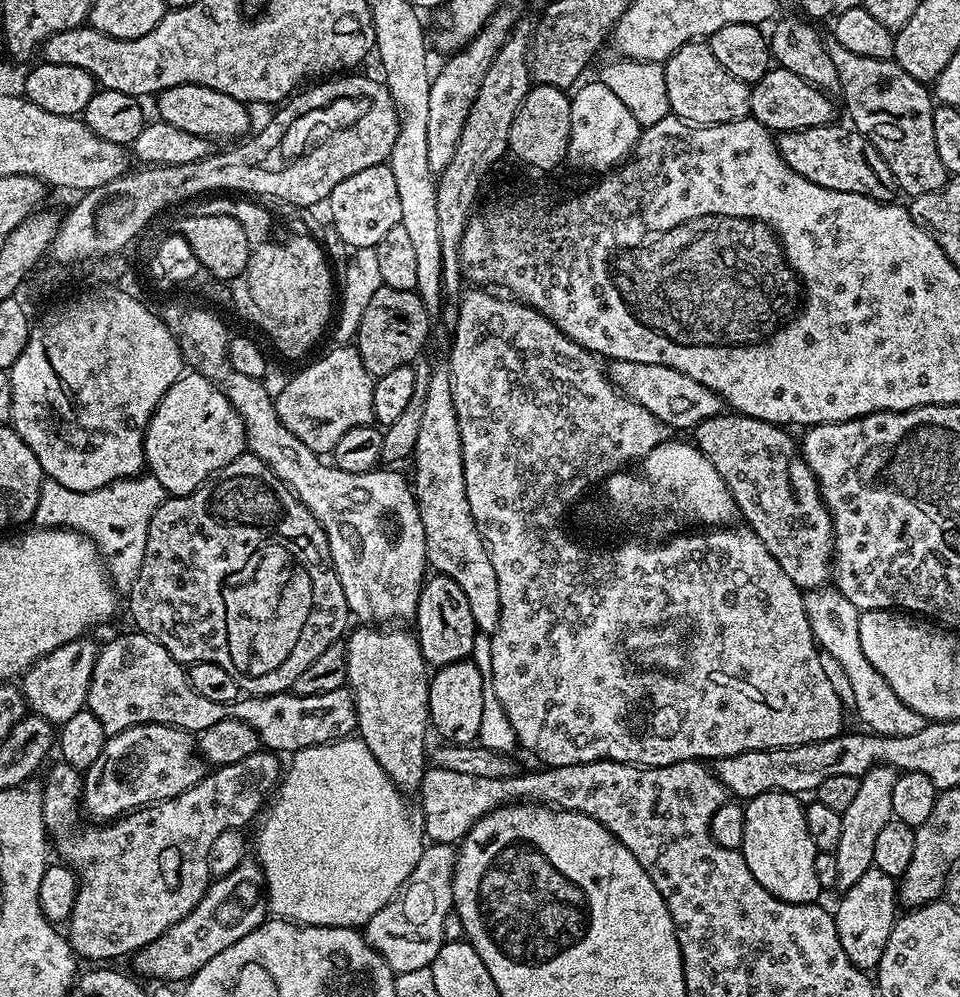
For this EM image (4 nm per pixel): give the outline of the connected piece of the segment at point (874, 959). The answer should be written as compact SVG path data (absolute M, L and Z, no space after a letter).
M873 867L854 882L854 886L843 889L840 905L834 908L838 942L842 942L842 950L846 950L846 958L854 962L854 966L865 970L874 970L880 964L882 950L886 950L886 942L890 938L890 930L898 919L898 884L890 874L882 874L882 870Z

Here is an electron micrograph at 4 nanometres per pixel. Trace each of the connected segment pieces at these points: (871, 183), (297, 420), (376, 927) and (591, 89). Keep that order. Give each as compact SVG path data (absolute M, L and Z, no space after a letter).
M839 123L823 124L806 130L781 132L775 137L776 148L782 162L826 190L838 190L846 194L862 194L883 204L895 201L898 196L896 179L886 166L886 158L858 131L851 127L839 128Z
M336 346L321 360L308 364L284 389L274 396L276 413L281 422L310 450L331 454L338 438L354 426L372 424L374 414L374 377L366 370L359 352L352 346Z
M429 843L398 895L363 925L368 945L386 958L393 972L399 974L431 966L439 948L445 943L446 918L453 911L452 879L456 853L457 849L451 844Z
M599 78L583 84L575 89L572 96L572 133L567 163L584 172L603 174L623 164L632 155L632 147L638 142L642 126L634 114L630 114L630 109L614 95L614 90L610 90L610 86L603 84Z

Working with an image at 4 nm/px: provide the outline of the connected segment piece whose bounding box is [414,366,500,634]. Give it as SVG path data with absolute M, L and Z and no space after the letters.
M444 366L437 367L430 378L422 427L418 429L415 460L414 491L422 518L422 530L426 530L428 563L439 575L454 578L454 582L462 586L470 601L470 614L474 614L477 629L481 633L491 634L500 621L498 574L494 574L490 554L470 514L470 502L466 498L466 474L462 470L462 438L452 393L452 374Z

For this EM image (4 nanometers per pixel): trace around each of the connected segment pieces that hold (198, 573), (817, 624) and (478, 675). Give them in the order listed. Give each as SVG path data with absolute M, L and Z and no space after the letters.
M251 454L239 456L237 460L227 464L221 472L215 473L214 479L201 484L188 496L165 499L164 504L158 506L154 518L150 518L142 570L138 570L138 578L134 578L126 596L128 596L128 612L136 623L133 624L135 631L144 632L162 646L166 646L166 650L182 666L198 662L214 662L214 666L222 666L222 670L234 674L234 682L238 682L241 690L253 696L273 696L279 692L289 691L298 674L302 674L302 670L306 670L310 662L314 662L314 658L322 654L322 650L337 643L349 631L350 613L346 594L342 594L342 582L338 582L338 574L332 565L330 546L324 528L316 521L314 514L306 505L292 493L292 489L276 477L274 470L270 470L266 462Z
M834 588L809 589L804 595L804 605L817 647L840 662L852 685L855 700L853 709L865 723L863 725L869 731L882 736L905 737L924 729L928 723L925 716L907 708L863 654L858 635L860 609Z
M473 660L450 662L435 669L428 681L428 719L431 727L449 744L476 744L482 726L486 678Z

